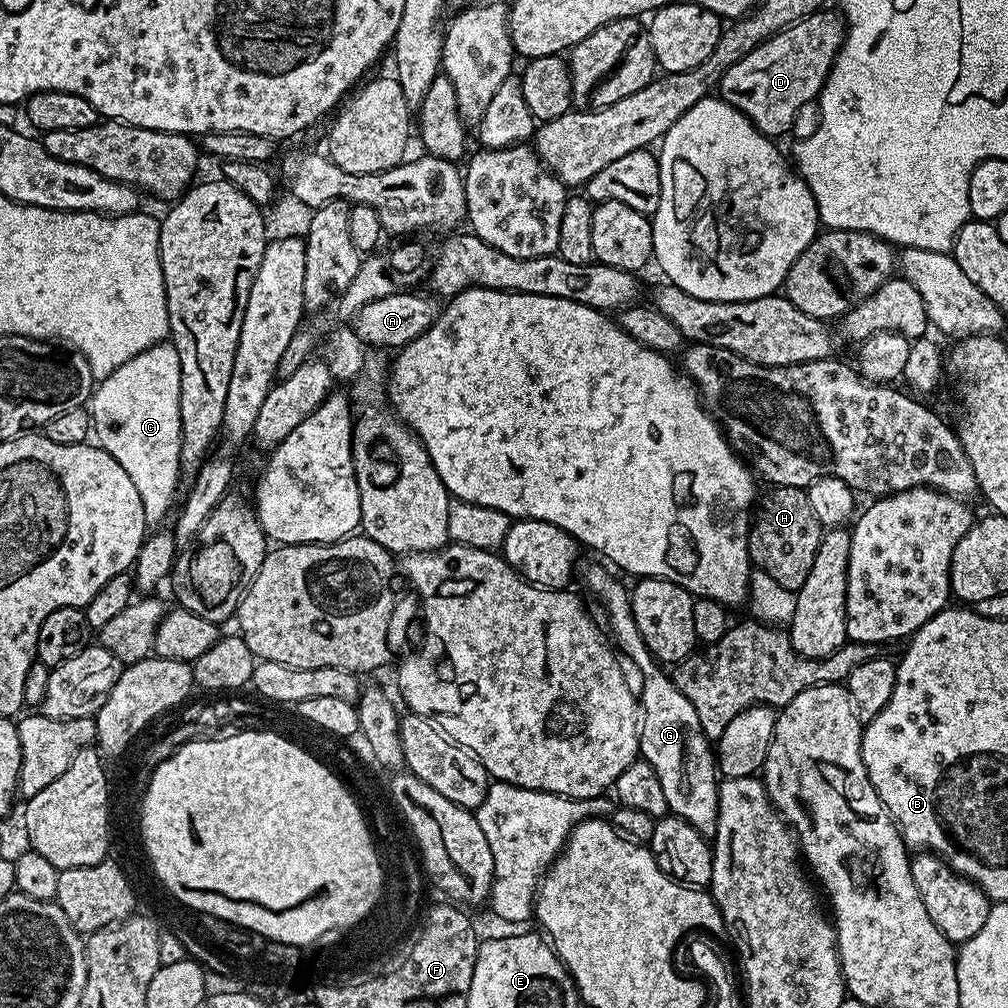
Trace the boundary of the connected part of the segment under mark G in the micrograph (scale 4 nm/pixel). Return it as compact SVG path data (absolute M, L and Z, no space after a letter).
M604 568L589 570L588 588L604 603L608 624L616 631L615 647L621 653L624 651L636 663L637 670L644 675L644 685L638 688L638 703L642 709L640 756L646 762L650 762L650 766L654 766L654 774L658 774L658 782L662 782L662 790L666 794L669 813L681 816L704 836L715 837L718 769L713 745L705 736L702 726L698 722L698 714L694 711L694 706L690 706L690 698L686 698L686 694L682 694L682 690L678 690L675 679L669 673L668 676L664 673L667 671L648 651L646 642L637 630L632 617L629 589L623 588L607 572L609 569Z

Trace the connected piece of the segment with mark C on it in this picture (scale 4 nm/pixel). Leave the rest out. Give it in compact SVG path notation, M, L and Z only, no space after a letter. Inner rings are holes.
M161 342L134 354L134 358L122 362L95 385L91 404L90 428L95 443L130 474L130 482L134 482L138 498L142 498L145 525L163 525L160 523L167 518L168 511L170 516L177 503L176 486L182 481L178 350L171 342Z

